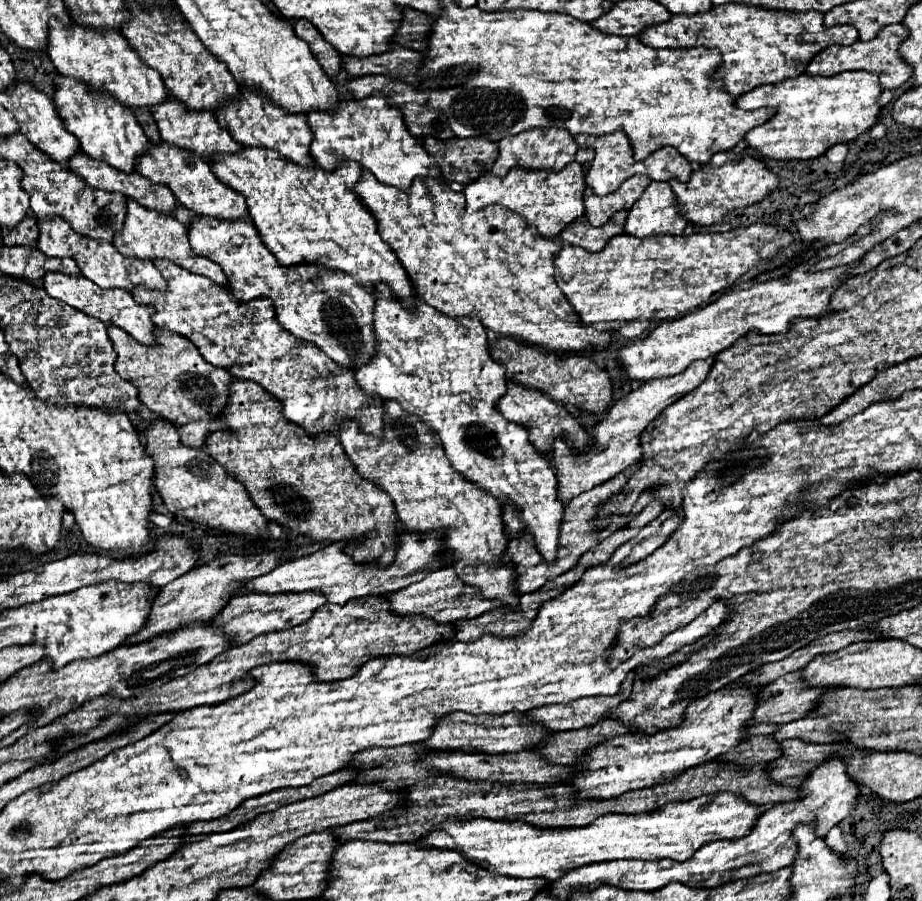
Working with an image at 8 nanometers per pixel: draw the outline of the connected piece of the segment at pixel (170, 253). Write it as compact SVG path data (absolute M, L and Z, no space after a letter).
M126 199L126 219L124 219L124 227L120 233L114 235L114 247L126 255L126 257L138 257L138 259L158 259L158 257L164 257L164 259L170 259L174 261L176 265L192 271L192 273L198 273L198 275L206 275L210 277L212 281L220 283L222 287L226 287L226 275L224 271L212 263L210 259L206 257L200 257L192 251L190 243L188 243L188 229L176 221L174 215L164 215L160 211L154 211L154 209L146 209L142 207L140 203L136 203L134 199Z

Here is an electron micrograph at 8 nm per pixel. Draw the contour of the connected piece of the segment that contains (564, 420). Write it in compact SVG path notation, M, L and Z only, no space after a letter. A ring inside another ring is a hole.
M508 383L508 391L506 395L498 401L498 411L518 423L518 425L526 425L528 433L530 433L530 443L536 447L536 449L550 449L554 439L558 439L558 435L562 435L574 449L588 449L590 447L590 437L588 433L576 423L576 419L572 419L570 415L566 415L568 411L564 409L564 405L552 401L548 395L544 395L542 391L536 391L536 389L526 389L524 385L518 385L518 383Z

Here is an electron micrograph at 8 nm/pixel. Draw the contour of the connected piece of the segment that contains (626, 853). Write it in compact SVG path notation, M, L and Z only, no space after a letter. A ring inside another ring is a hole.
M736 793L702 795L684 803L664 805L660 811L642 815L604 815L586 827L538 831L526 823L502 823L490 819L474 819L472 823L440 823L440 831L432 831L416 845L450 847L470 863L478 863L488 871L510 877L544 877L560 879L582 865L614 861L614 859L690 859L702 845L720 839L742 839L756 825L764 807L752 805Z

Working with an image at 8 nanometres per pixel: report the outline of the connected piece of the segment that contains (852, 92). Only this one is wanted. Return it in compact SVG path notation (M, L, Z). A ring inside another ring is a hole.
M844 71L834 77L810 77L802 73L780 83L760 85L746 95L740 95L736 105L742 109L774 107L776 115L762 127L746 133L750 149L776 161L820 157L836 143L850 143L876 125L880 115L878 97L882 85L872 71Z

